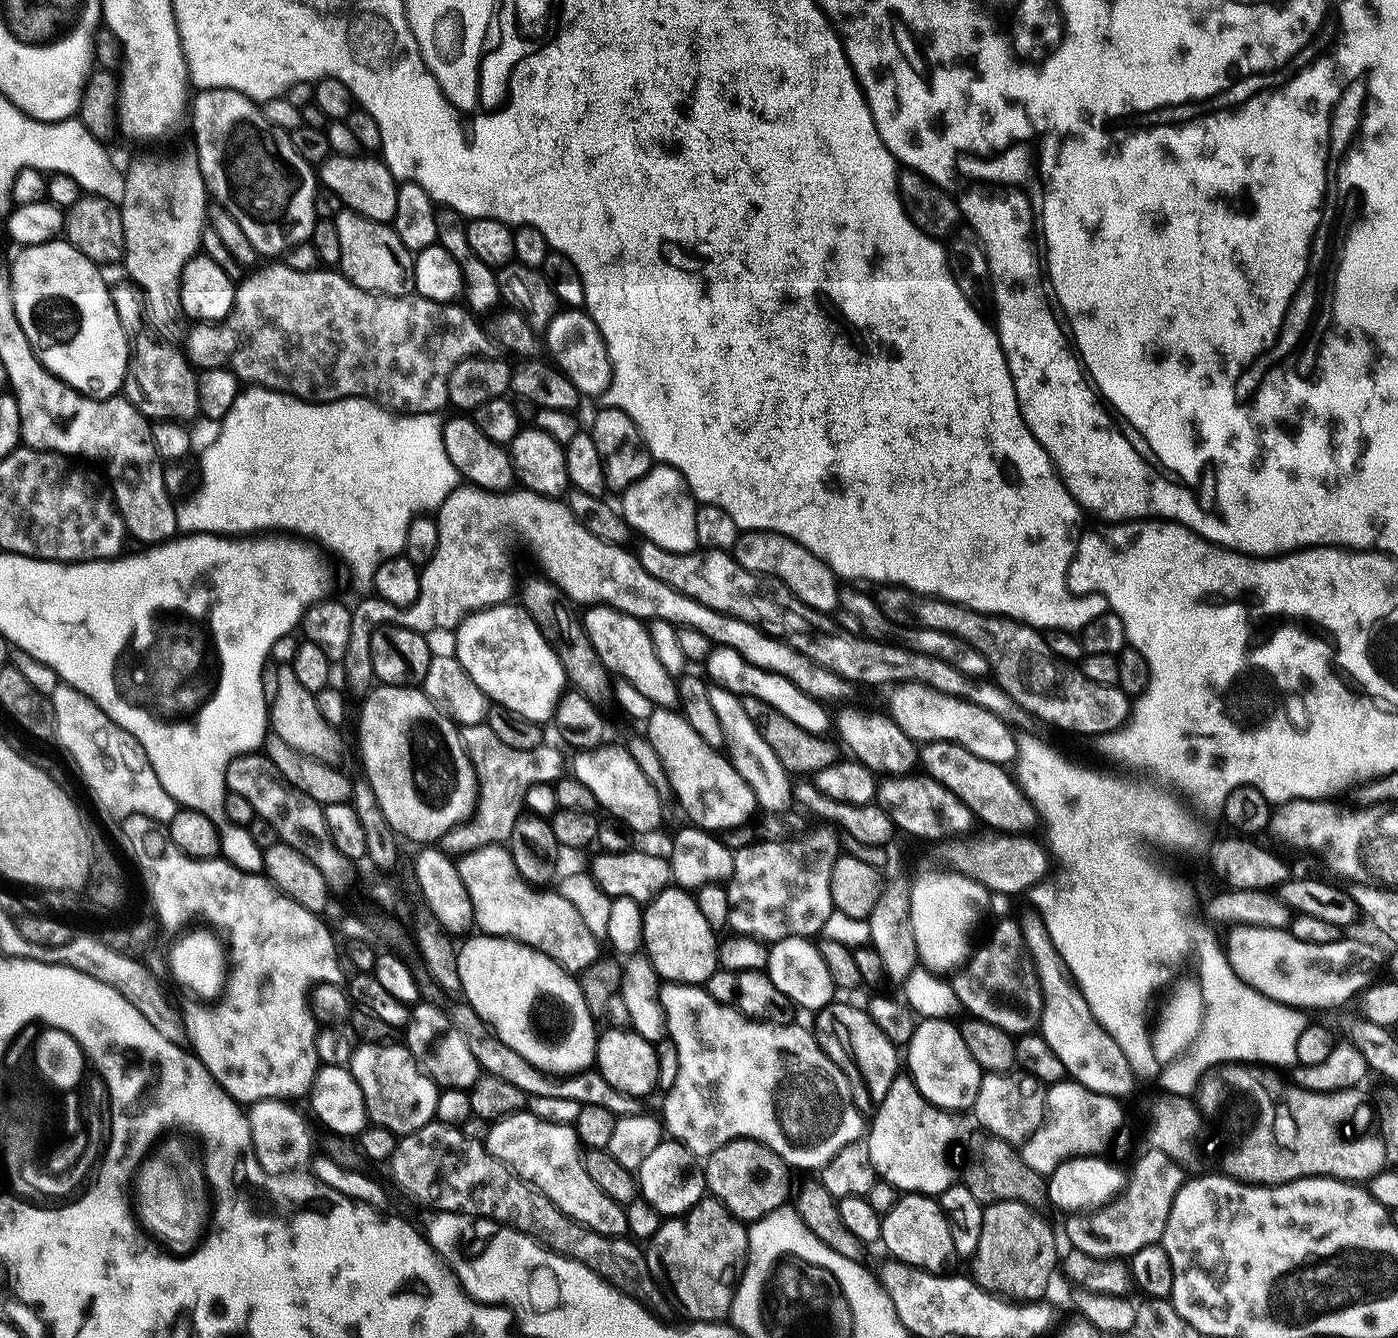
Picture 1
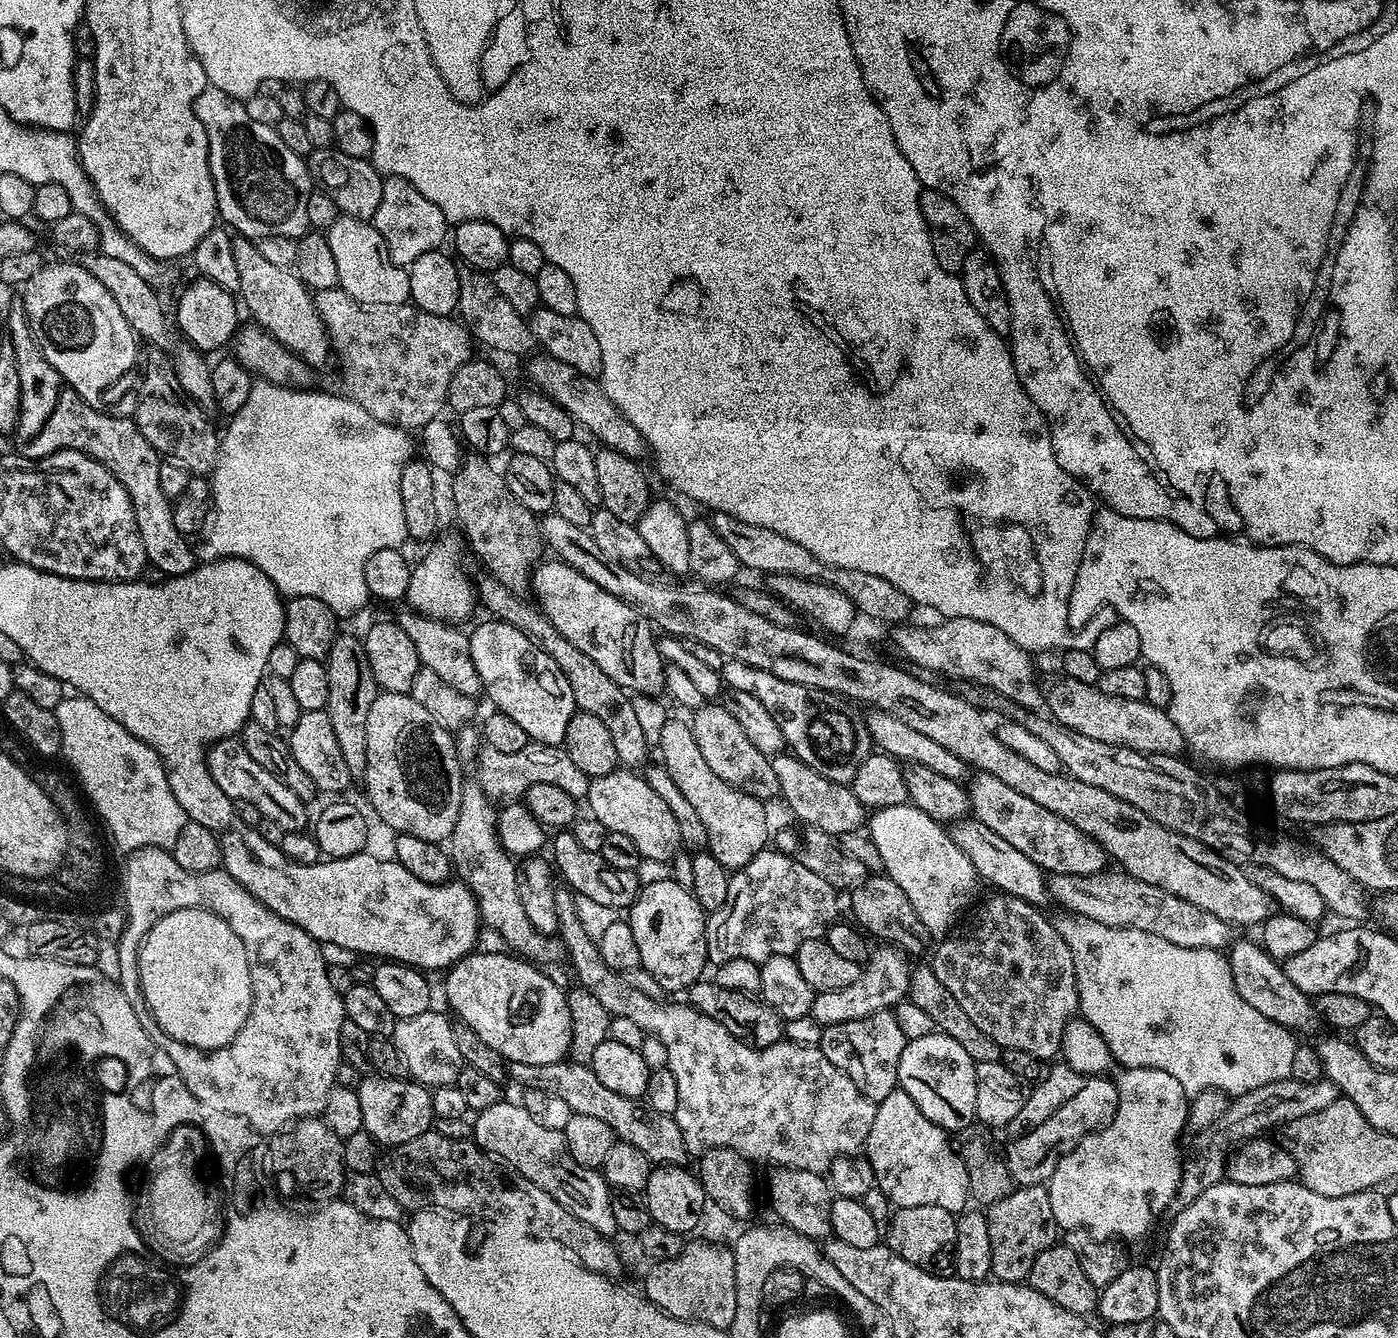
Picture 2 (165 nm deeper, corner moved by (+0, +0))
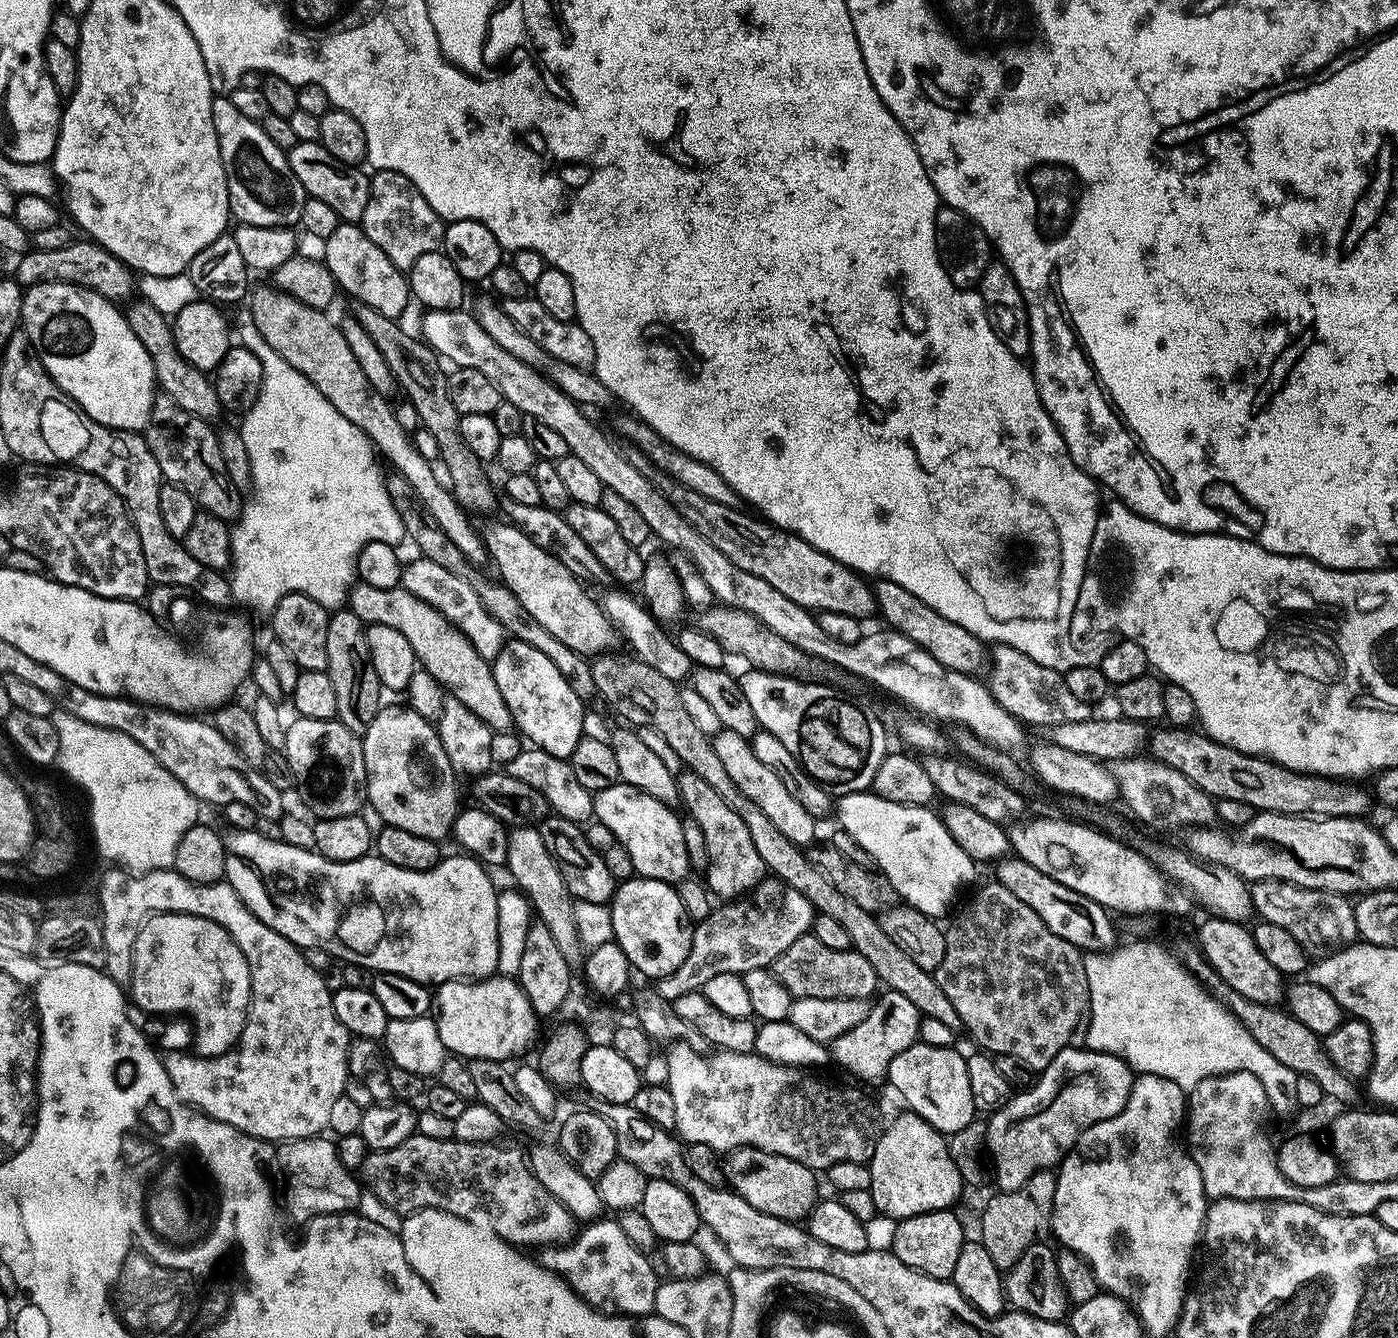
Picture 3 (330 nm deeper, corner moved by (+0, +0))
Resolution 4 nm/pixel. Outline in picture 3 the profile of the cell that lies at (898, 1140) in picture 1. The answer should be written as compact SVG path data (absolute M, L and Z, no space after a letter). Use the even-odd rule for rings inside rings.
M904 1110L901 1116L892 1120L892 1125L885 1127L880 1134L880 1141L874 1150L868 1173L872 1175L871 1193L874 1206L881 1217L893 1216L899 1222L927 1212L942 1212L951 1209L961 1199L962 1181L958 1174L958 1166L954 1166L954 1158L948 1153L948 1142L945 1133L939 1132L930 1122L926 1122L917 1112Z

